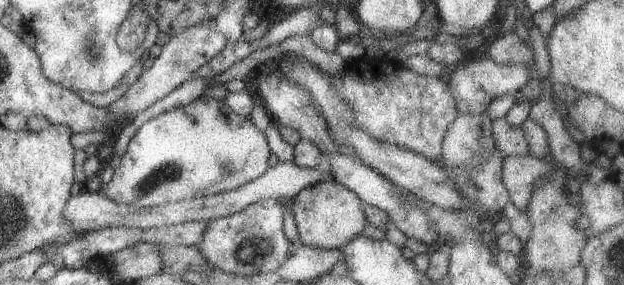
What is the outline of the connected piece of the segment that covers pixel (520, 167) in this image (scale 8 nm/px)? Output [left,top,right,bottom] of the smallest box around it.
[501,155,553,212]

